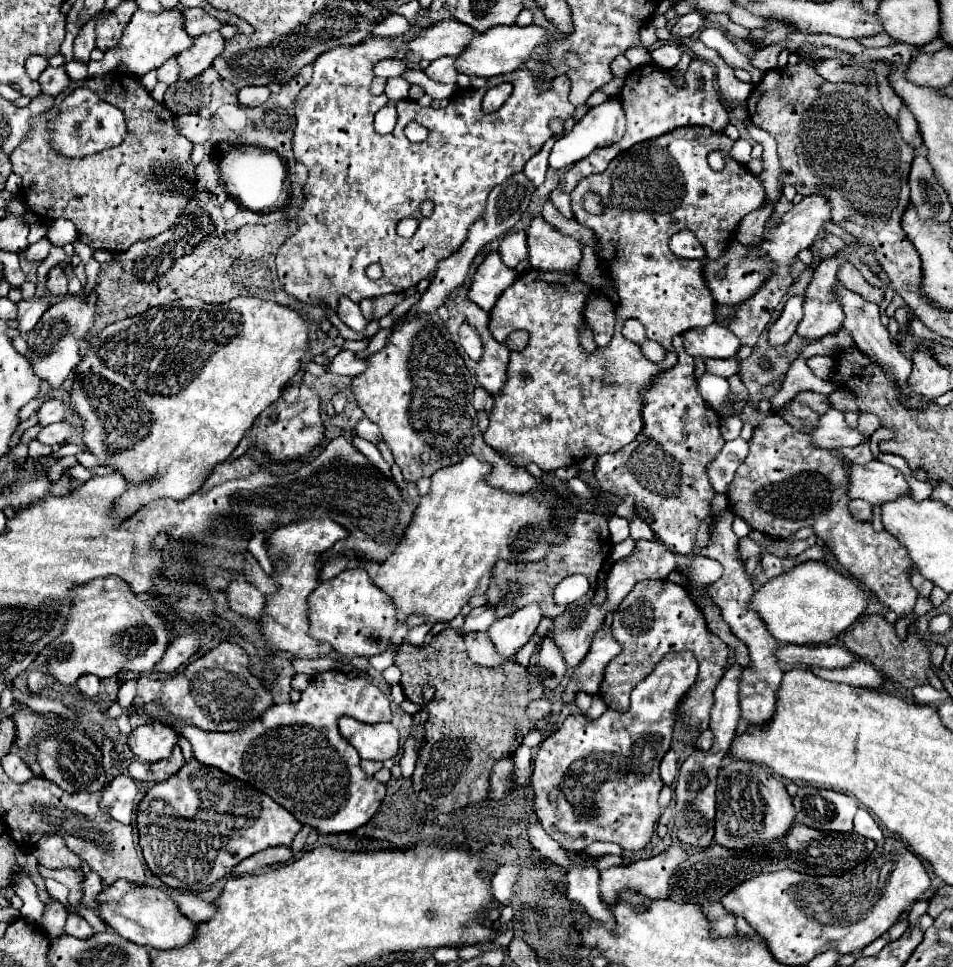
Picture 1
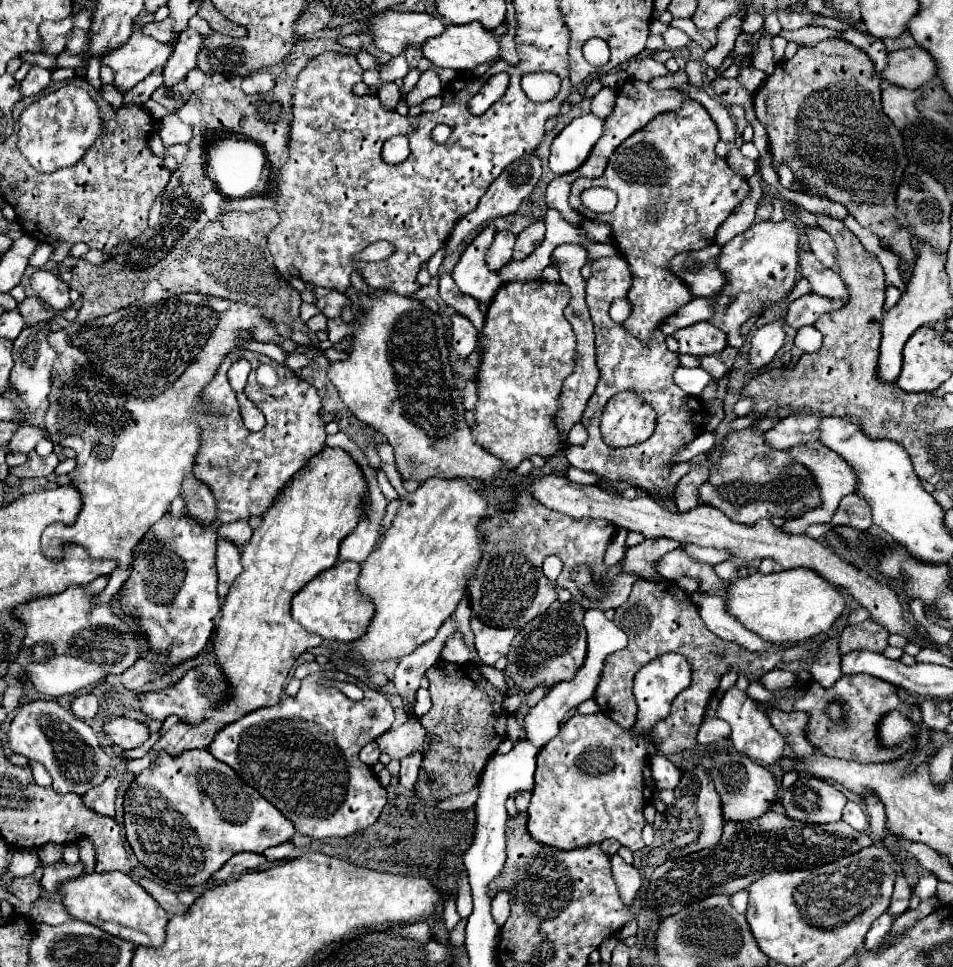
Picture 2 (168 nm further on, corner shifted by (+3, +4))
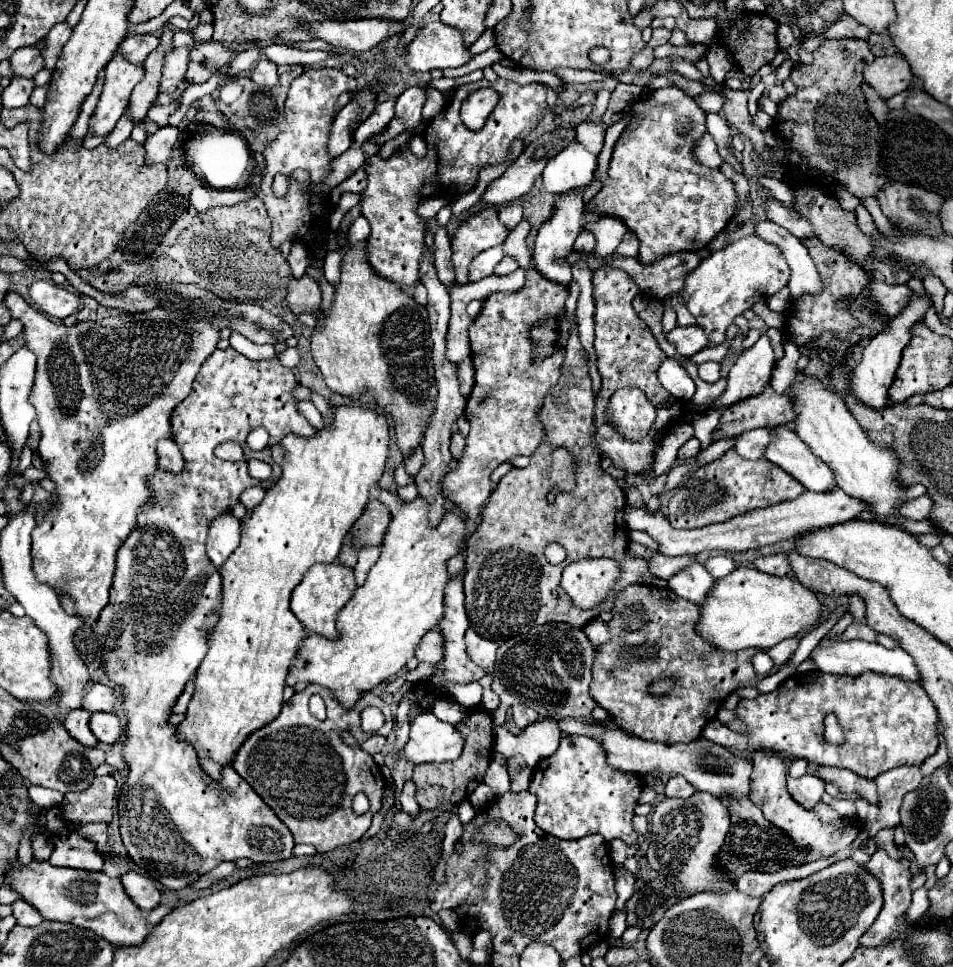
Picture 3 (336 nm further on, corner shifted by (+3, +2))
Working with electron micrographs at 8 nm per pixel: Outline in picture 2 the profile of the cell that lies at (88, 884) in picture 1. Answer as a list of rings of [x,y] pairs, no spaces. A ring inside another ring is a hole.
[[[87,838],[79,840],[79,856],[83,864],[83,874],[91,874],[95,868],[95,850]]]

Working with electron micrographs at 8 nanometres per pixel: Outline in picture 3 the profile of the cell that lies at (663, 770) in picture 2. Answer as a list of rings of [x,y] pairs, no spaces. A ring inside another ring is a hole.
[[[671,776],[667,786],[665,786],[665,796],[667,798],[689,798],[695,792],[697,792],[695,786],[691,786],[683,776]]]

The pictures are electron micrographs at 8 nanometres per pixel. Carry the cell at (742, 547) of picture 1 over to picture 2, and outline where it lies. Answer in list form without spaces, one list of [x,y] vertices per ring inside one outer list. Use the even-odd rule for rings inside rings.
[[[689,544],[685,546],[687,554],[695,560],[701,560],[701,562],[707,562],[707,564],[719,564],[719,562],[725,562],[727,558],[731,558],[731,550],[715,550],[715,548],[699,548],[695,544]]]

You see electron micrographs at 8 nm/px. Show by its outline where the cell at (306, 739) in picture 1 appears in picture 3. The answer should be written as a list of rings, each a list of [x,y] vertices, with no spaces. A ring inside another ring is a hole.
[[[309,684],[303,692],[297,694],[297,704],[295,702],[283,704],[279,716],[271,724],[267,724],[265,728],[253,732],[245,740],[241,750],[237,752],[237,756],[233,760],[233,768],[237,770],[237,774],[243,780],[249,782],[249,786],[265,800],[265,804],[281,818],[281,822],[285,822],[285,826],[291,830],[297,844],[313,844],[317,848],[317,852],[329,852],[333,848],[357,842],[369,830],[373,814],[381,808],[385,778],[381,774],[381,768],[375,764],[373,756],[369,756],[367,752],[361,750],[361,742],[365,742],[371,736],[361,730],[361,712],[367,706],[377,706],[383,712],[383,716],[385,716],[383,728],[387,728],[387,734],[389,734],[393,730],[391,706],[387,702],[383,702],[381,698],[367,692],[367,696],[363,694],[359,698],[359,702],[353,710],[347,710],[333,698],[333,694],[327,688],[317,686],[317,684]],[[313,694],[319,694],[325,700],[325,706],[327,706],[327,720],[325,722],[319,722],[309,714],[307,702]],[[341,730],[349,730],[357,738],[357,744],[355,746],[343,744],[341,736],[339,736]],[[357,792],[365,792],[371,802],[369,812],[365,812],[363,816],[353,814],[353,810],[351,810],[351,798]]]

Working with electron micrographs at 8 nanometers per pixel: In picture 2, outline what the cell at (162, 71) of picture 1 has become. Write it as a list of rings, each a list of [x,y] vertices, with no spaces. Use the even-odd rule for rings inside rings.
[[[153,72],[145,80],[141,80],[135,88],[131,88],[129,92],[125,92],[123,102],[127,102],[127,104],[129,102],[137,102],[137,104],[143,106],[161,84],[163,84],[163,74],[161,72]]]

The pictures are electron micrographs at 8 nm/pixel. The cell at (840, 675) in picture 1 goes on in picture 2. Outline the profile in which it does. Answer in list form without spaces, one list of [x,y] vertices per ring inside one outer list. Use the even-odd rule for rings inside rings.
[[[637,580],[633,584],[629,600],[615,610],[613,622],[629,636],[629,646],[607,658],[603,666],[601,682],[595,692],[595,700],[601,712],[611,720],[615,720],[619,726],[631,728],[635,722],[637,704],[631,692],[631,684],[633,684],[633,676],[639,672],[643,664],[647,664],[649,660],[665,652],[679,652],[691,664],[691,686],[676,696],[671,704],[671,714],[655,726],[653,742],[657,746],[657,752],[663,756],[689,750],[697,744],[697,730],[703,722],[705,704],[713,696],[713,692],[719,688],[719,680],[725,672],[743,672],[749,680],[753,680],[755,678],[753,674],[761,676],[773,670],[775,666],[779,666],[781,662],[813,660],[813,652],[797,644],[793,648],[785,648],[777,652],[755,654],[755,652],[743,650],[739,644],[723,642],[721,638],[715,638],[715,634],[711,634],[711,630],[703,626],[703,620],[699,618],[699,610],[691,602],[689,594],[683,588],[679,588],[677,582],[671,582],[671,580],[659,580],[659,582]]]

